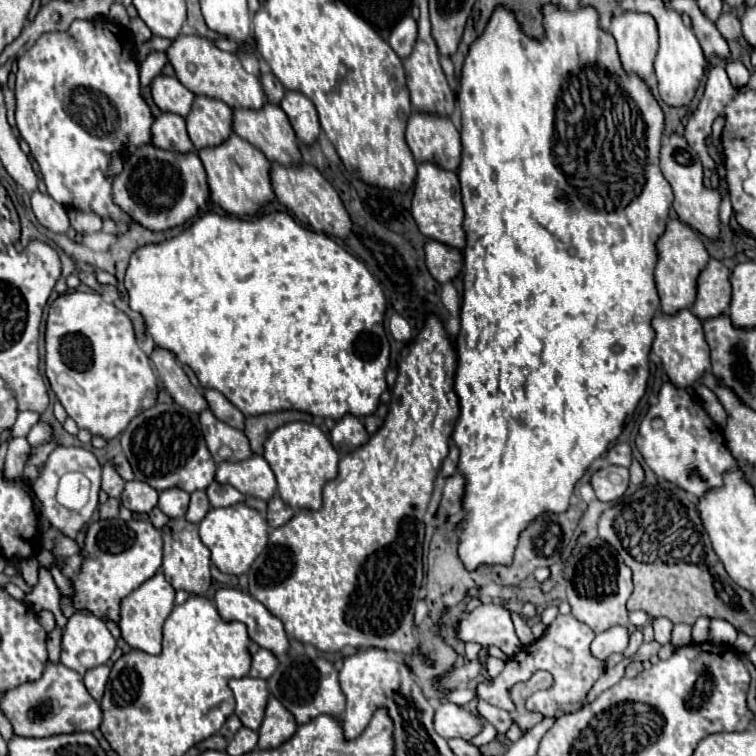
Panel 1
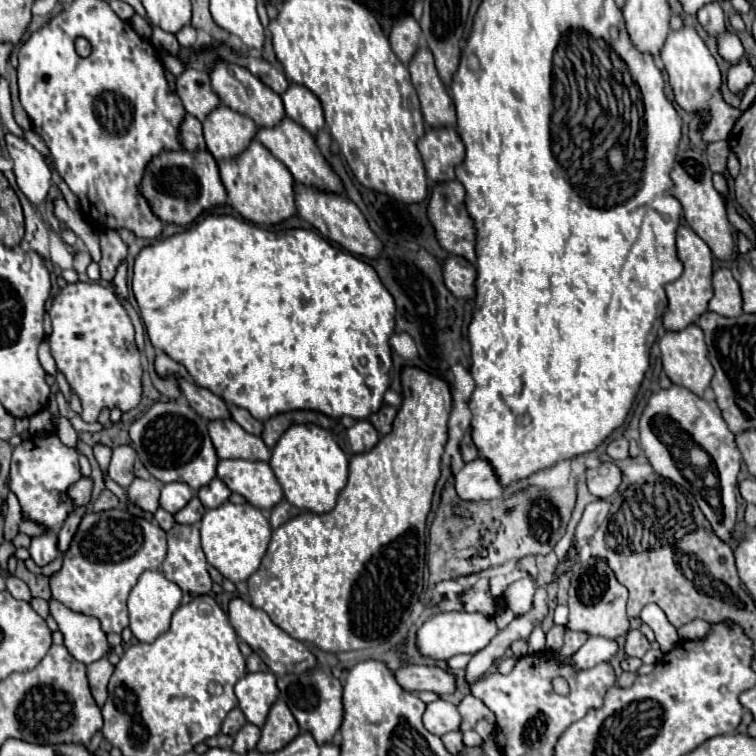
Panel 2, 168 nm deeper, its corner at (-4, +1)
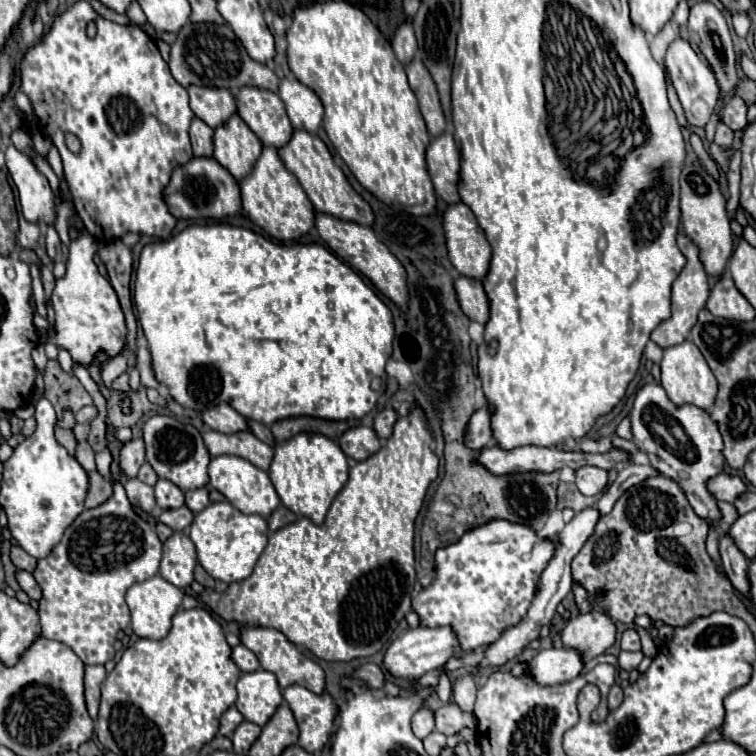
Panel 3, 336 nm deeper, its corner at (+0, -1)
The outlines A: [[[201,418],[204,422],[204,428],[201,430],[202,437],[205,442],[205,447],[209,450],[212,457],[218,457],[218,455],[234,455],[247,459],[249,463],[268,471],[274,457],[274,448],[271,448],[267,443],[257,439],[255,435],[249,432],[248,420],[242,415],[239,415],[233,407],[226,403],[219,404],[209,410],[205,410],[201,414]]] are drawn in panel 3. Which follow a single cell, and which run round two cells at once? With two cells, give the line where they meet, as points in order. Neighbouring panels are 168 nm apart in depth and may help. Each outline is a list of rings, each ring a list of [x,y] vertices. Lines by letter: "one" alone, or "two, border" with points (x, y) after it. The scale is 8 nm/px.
A: two, border (204, 427), (226, 433), (248, 430)

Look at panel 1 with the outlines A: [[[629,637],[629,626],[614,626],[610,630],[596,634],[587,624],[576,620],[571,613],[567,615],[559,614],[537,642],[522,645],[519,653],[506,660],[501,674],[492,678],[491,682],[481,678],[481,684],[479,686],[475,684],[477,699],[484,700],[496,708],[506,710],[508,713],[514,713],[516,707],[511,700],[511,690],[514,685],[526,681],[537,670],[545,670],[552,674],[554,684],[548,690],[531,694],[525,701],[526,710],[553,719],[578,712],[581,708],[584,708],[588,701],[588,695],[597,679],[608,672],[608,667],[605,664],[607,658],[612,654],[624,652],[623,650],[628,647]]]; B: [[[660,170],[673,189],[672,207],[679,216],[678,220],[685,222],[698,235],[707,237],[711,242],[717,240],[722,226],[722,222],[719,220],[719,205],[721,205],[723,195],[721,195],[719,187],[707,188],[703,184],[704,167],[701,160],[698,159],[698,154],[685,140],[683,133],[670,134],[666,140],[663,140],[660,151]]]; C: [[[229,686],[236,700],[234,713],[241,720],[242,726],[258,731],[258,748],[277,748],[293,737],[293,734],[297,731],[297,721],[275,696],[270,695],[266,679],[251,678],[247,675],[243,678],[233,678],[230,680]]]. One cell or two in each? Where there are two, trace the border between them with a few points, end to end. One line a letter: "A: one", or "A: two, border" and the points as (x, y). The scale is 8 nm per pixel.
A: two, border (596, 634), (590, 642), (589, 650), (594, 657), (604, 662)
B: one
C: two, border (270, 695), (267, 698), (258, 731)

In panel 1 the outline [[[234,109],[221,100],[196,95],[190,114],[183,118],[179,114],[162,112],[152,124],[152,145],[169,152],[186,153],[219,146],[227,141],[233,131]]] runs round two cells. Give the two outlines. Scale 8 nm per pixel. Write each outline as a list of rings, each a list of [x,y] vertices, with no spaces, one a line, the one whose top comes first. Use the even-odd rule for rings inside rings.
[[[196,95],[186,116],[187,132],[196,151],[219,146],[233,131],[234,109],[221,100]]]
[[[162,112],[152,124],[152,145],[176,153],[196,151],[186,127],[186,118],[183,116]]]

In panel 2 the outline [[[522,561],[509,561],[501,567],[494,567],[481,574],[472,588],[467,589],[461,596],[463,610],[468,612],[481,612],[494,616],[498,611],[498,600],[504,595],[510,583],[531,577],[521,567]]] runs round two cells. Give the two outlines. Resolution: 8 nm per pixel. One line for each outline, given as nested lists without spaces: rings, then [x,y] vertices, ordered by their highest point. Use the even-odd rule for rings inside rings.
[[[509,561],[501,567],[494,567],[487,571],[490,579],[490,595],[493,598],[501,599],[510,583],[522,579],[523,577],[531,577],[530,574],[521,567],[522,561]]]
[[[481,574],[472,588],[467,589],[461,596],[463,610],[468,612],[481,612],[494,616],[498,611],[498,598],[490,595],[490,579],[487,574]]]

